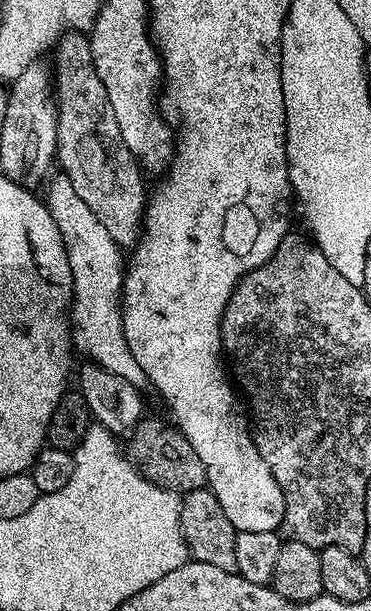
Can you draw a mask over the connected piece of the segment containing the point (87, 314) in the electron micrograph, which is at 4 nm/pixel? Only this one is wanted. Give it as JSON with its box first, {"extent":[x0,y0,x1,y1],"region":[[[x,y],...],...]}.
{"extent":[45,173,145,387],"region":[[[56,173],[46,186],[45,201],[53,216],[53,224],[57,224],[61,232],[69,260],[69,272],[73,276],[69,321],[72,325],[74,349],[78,353],[80,350],[81,353],[88,354],[91,357],[88,359],[94,365],[105,368],[125,382],[142,387],[145,382],[143,373],[137,360],[133,360],[133,352],[129,352],[129,344],[123,335],[124,251],[115,243],[113,236],[109,236],[105,224],[97,220],[95,213],[89,209],[89,204],[77,196],[77,191],[66,174]]]}

